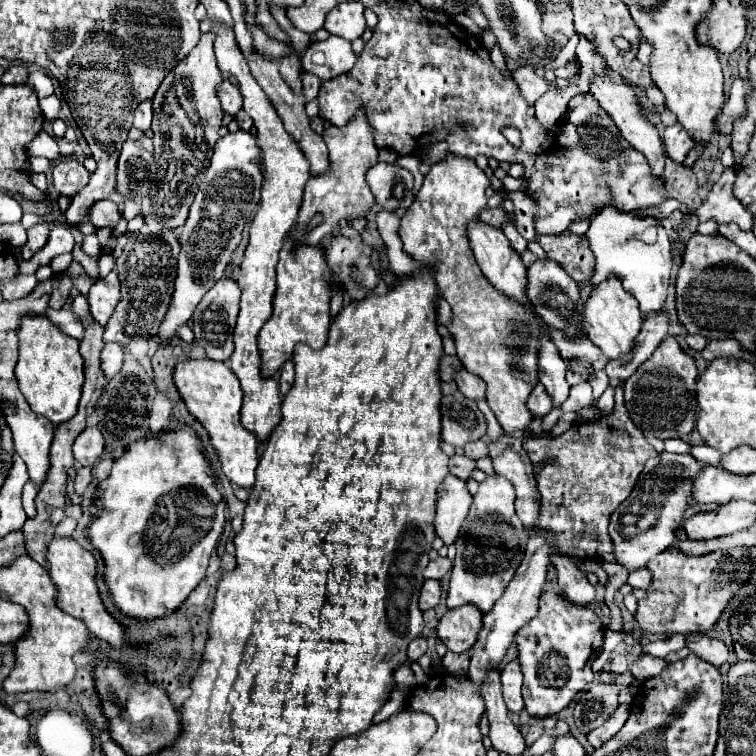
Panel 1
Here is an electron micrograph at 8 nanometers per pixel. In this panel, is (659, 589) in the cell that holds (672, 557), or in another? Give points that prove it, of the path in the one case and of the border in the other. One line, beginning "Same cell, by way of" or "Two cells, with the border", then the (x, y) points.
Same cell, by way of (668, 574)

